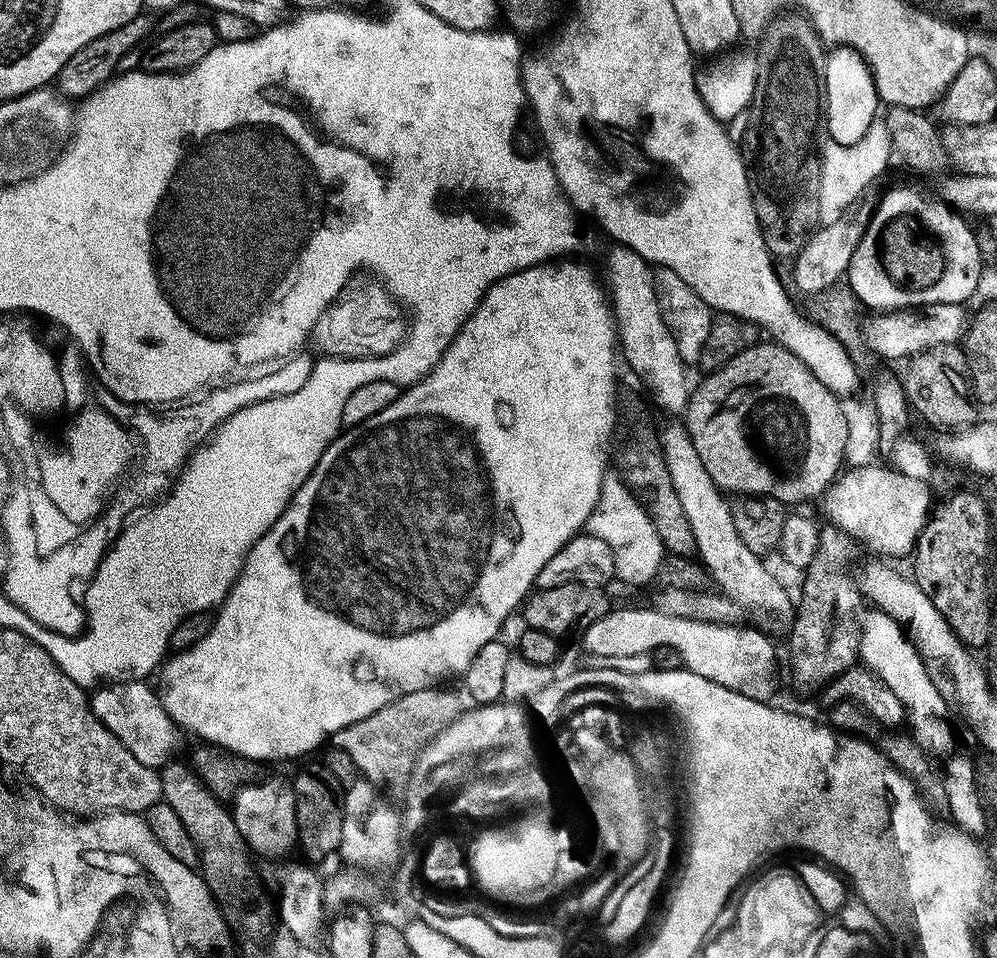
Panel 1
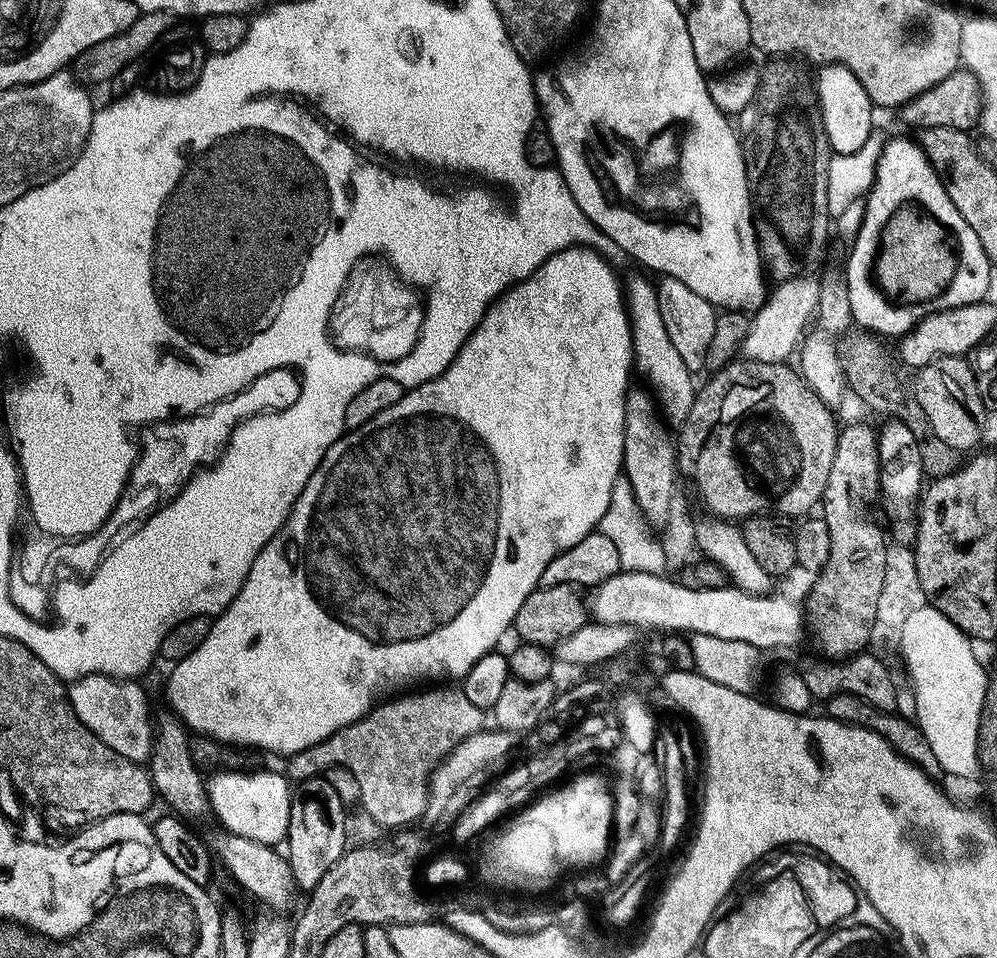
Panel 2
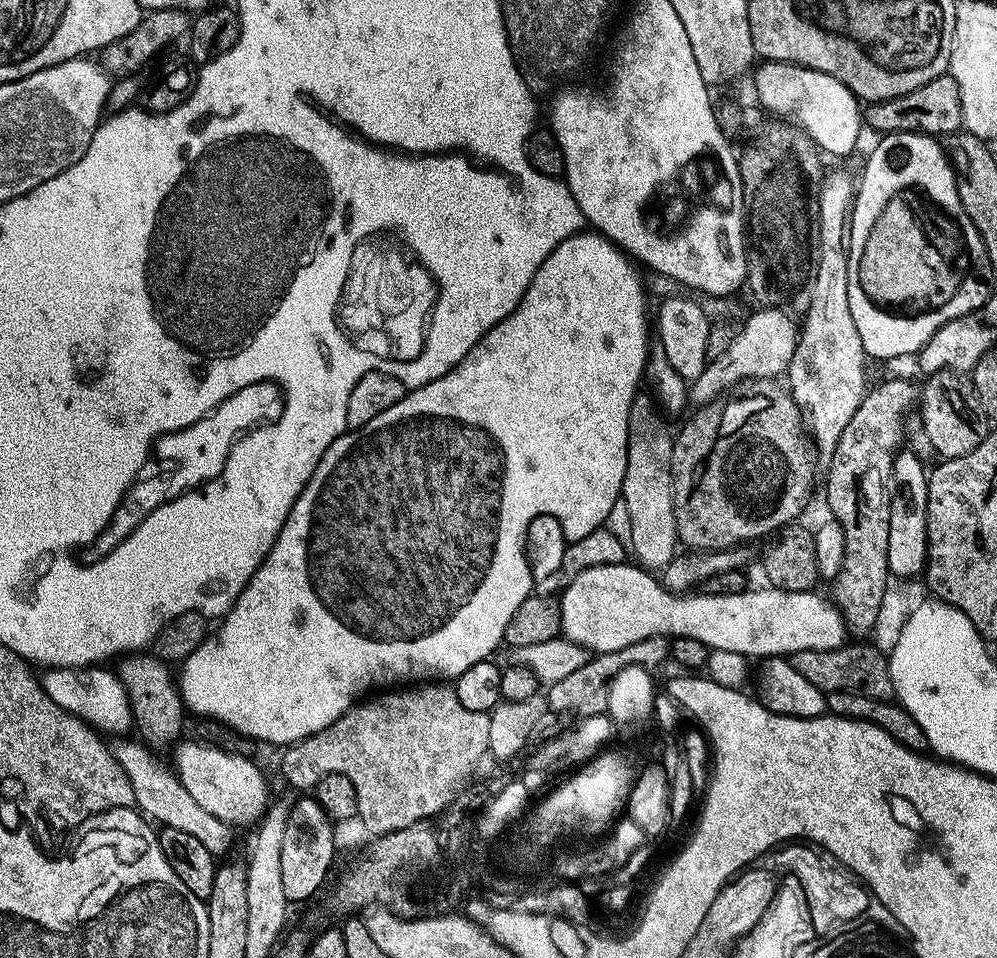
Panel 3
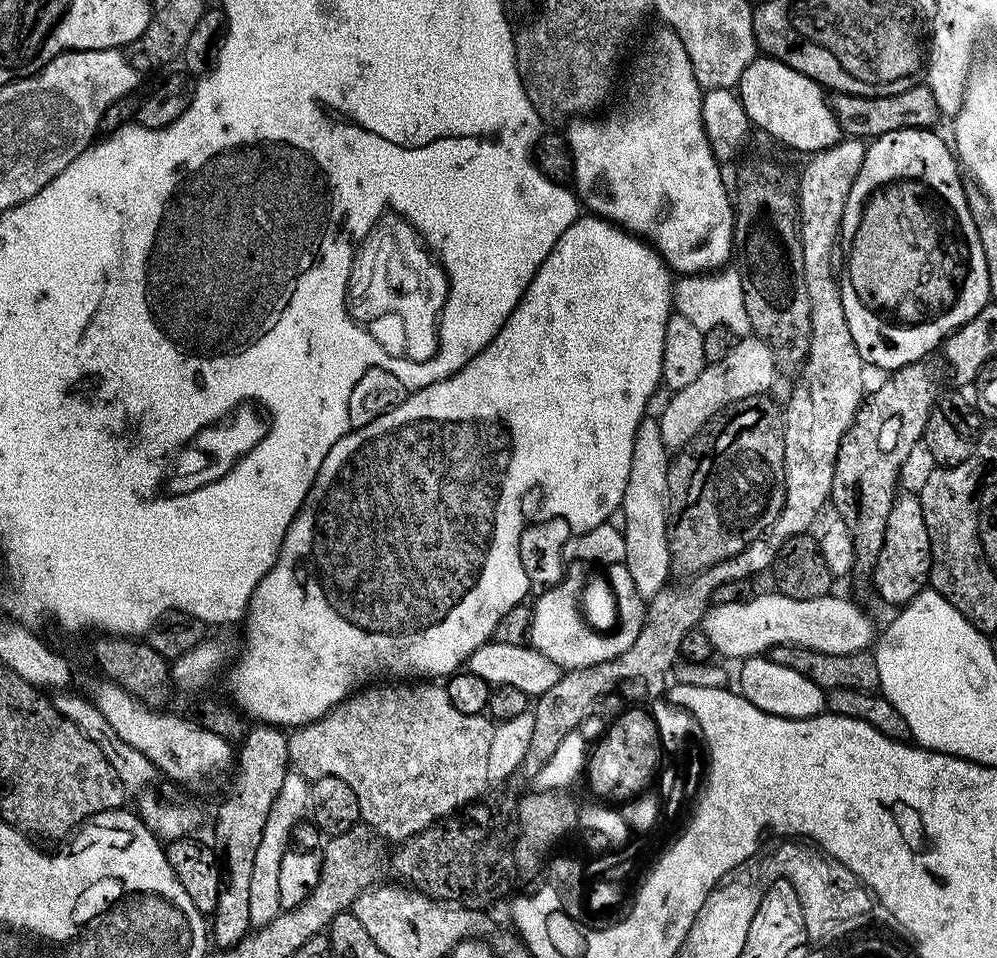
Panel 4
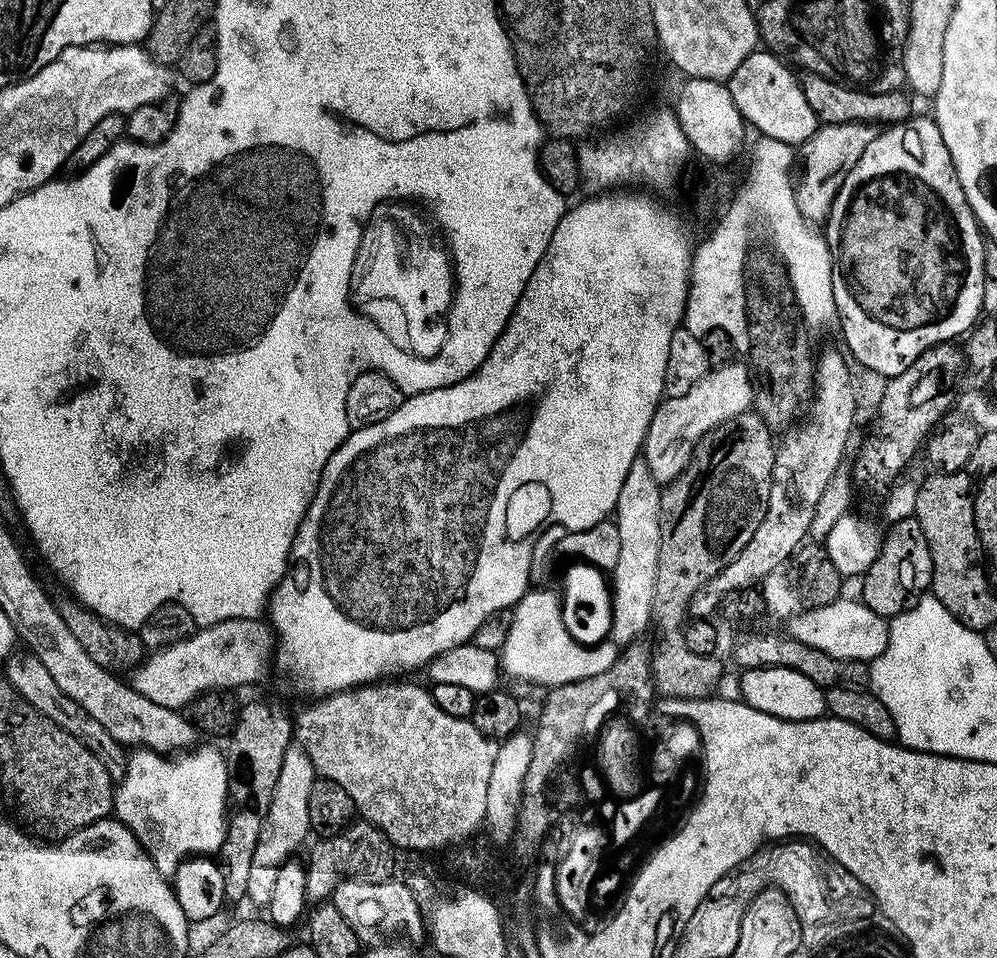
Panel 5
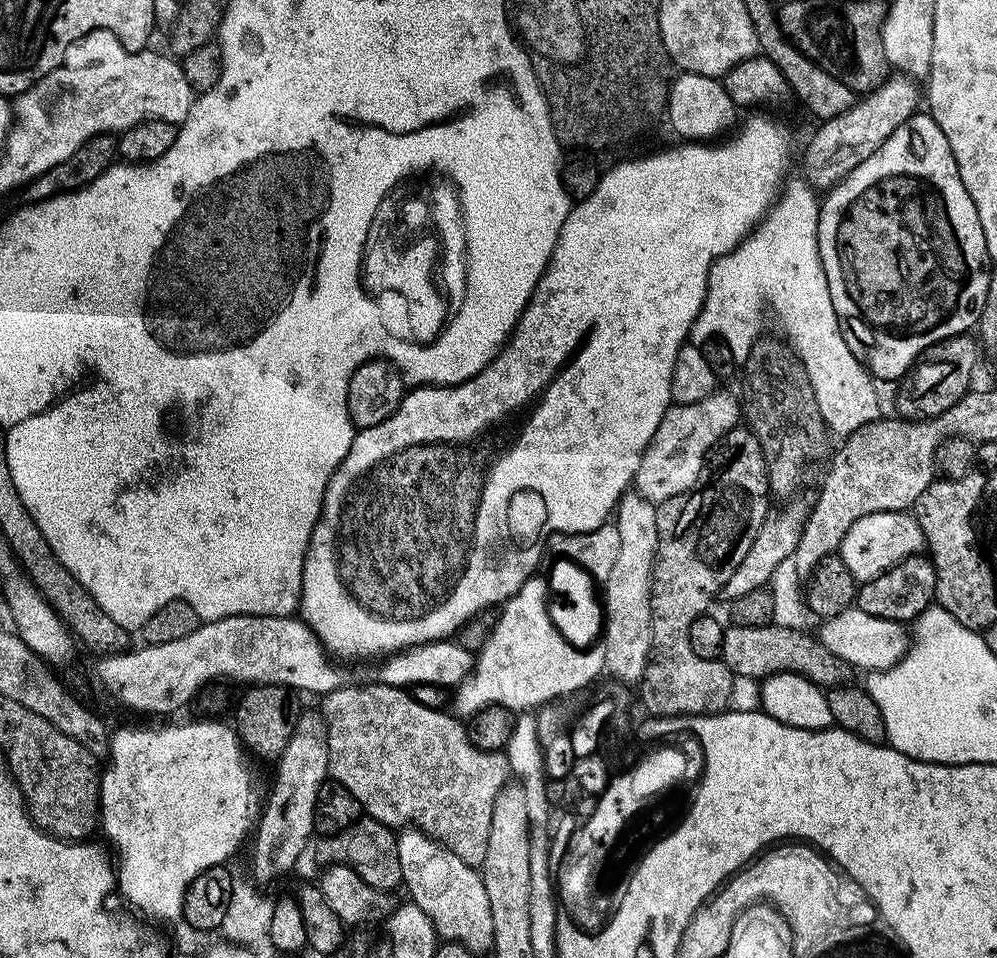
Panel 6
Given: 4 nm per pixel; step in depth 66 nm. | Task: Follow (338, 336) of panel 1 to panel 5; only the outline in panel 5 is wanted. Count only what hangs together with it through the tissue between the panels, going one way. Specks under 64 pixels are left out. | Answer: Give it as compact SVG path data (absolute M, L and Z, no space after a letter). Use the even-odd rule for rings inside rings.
M385 202L376 205L372 225L365 227L360 234L360 249L352 267L352 302L360 312L396 343L404 352L415 356L436 356L448 337L448 312L452 309L454 291L454 265L450 252L442 243L441 237L415 212L408 202Z

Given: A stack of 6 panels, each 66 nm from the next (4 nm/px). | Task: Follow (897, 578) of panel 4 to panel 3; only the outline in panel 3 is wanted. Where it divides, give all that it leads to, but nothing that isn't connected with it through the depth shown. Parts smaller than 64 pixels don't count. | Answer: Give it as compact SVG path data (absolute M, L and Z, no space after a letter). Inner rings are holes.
M897 452L892 463L890 546L886 546L888 571L896 578L916 578L928 563L928 472L912 452Z

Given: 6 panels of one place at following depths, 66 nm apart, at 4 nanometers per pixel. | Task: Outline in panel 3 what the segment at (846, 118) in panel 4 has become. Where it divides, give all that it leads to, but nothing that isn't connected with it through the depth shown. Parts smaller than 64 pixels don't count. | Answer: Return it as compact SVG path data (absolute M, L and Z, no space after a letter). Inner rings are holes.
M948 74L932 79L925 86L898 98L871 103L864 112L864 122L877 133L922 133L935 137L947 136L961 129L960 94L957 82Z

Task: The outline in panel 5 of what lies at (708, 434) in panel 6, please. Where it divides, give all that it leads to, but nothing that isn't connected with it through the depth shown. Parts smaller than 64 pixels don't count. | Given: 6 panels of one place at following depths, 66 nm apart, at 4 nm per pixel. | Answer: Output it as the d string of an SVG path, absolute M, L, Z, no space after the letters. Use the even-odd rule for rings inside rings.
M734 360L731 364L723 364L709 369L702 381L698 382L698 386L694 386L689 393L667 397L655 410L642 449L644 463L652 477L659 484L669 484L676 480L688 468L688 464L692 460L693 450L702 437L711 433L717 426L729 421L730 418L749 411L755 402L756 393L754 394L754 386L748 378L748 370L738 360Z

